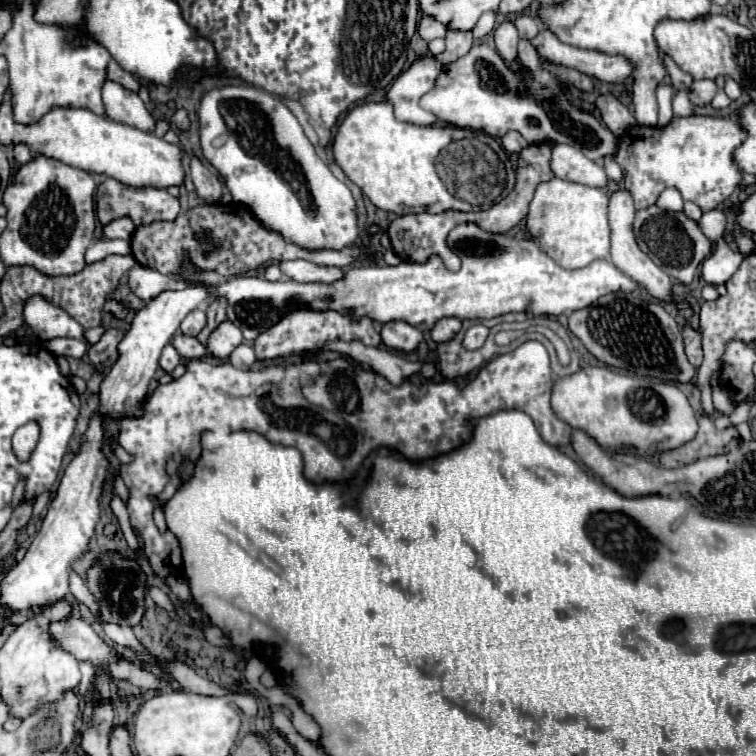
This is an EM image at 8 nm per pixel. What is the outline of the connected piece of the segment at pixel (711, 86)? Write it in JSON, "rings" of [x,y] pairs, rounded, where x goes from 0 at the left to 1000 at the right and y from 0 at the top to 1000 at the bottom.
{"rings":[[[918,106],[910,124],[918,140],[937,140],[947,124],[947,108],[944,106]]]}

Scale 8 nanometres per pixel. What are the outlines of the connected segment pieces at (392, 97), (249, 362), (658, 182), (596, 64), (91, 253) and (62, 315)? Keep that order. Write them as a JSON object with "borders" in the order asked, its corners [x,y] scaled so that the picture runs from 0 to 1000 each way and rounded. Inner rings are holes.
{"borders":[[[[571,71],[553,77],[540,93],[521,106],[511,132],[521,140],[521,151],[532,161],[542,161],[550,167],[571,167],[579,156],[556,143],[556,130],[561,122],[569,122],[577,114],[577,106],[585,95],[585,87],[577,82]]],[[[317,455],[302,474],[312,487],[328,489],[328,487],[339,487],[339,466],[333,458],[328,455]]],[[[910,153],[892,156],[878,169],[833,169],[820,183],[815,201],[815,214],[825,225],[825,249],[836,254],[844,278],[862,272],[881,249],[894,249],[905,265],[921,267],[929,280],[944,278],[981,241],[981,225],[971,214],[971,198],[987,180],[979,159],[963,153]]],[[[717,40],[706,50],[704,61],[709,63],[709,69],[717,79],[730,82],[735,87],[759,90],[765,95],[772,95],[783,103],[791,103],[791,106],[807,108],[807,111],[836,108],[836,87],[823,74],[807,74],[799,69],[770,66],[770,63],[746,58],[728,40]]],[[[130,315],[119,323],[114,331],[114,347],[130,347],[146,336],[172,336],[172,320],[169,317],[140,317]]],[[[50,389],[34,397],[32,423],[56,452],[77,444],[114,450],[108,429],[103,429],[82,405],[71,405],[66,397]]]]}

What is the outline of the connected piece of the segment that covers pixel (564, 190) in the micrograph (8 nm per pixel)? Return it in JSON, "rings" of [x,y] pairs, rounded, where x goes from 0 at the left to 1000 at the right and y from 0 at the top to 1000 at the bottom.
{"rings":[[[730,235],[722,243],[714,243],[701,267],[696,302],[704,315],[712,317],[712,325],[743,354],[762,357],[772,354],[791,341],[807,336],[807,302],[802,286],[804,257],[794,249],[775,243],[762,243],[741,235]]]}

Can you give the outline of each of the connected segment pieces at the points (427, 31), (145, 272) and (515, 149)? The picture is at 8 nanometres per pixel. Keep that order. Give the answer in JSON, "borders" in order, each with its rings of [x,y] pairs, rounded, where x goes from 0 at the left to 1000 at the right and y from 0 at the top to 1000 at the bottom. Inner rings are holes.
{"borders":[[[[558,21],[556,32],[553,32],[553,42],[561,53],[574,53],[574,50],[585,50],[590,45],[590,34],[582,32],[579,26],[574,26],[571,21]]],[[[180,349],[169,360],[169,378],[183,394],[198,397],[220,381],[235,381],[235,368],[233,365],[217,365],[209,357]]],[[[672,175],[672,177],[664,183],[664,193],[669,196],[669,201],[685,204],[685,201],[690,201],[693,196],[698,196],[698,188],[696,188],[685,175]]]]}

